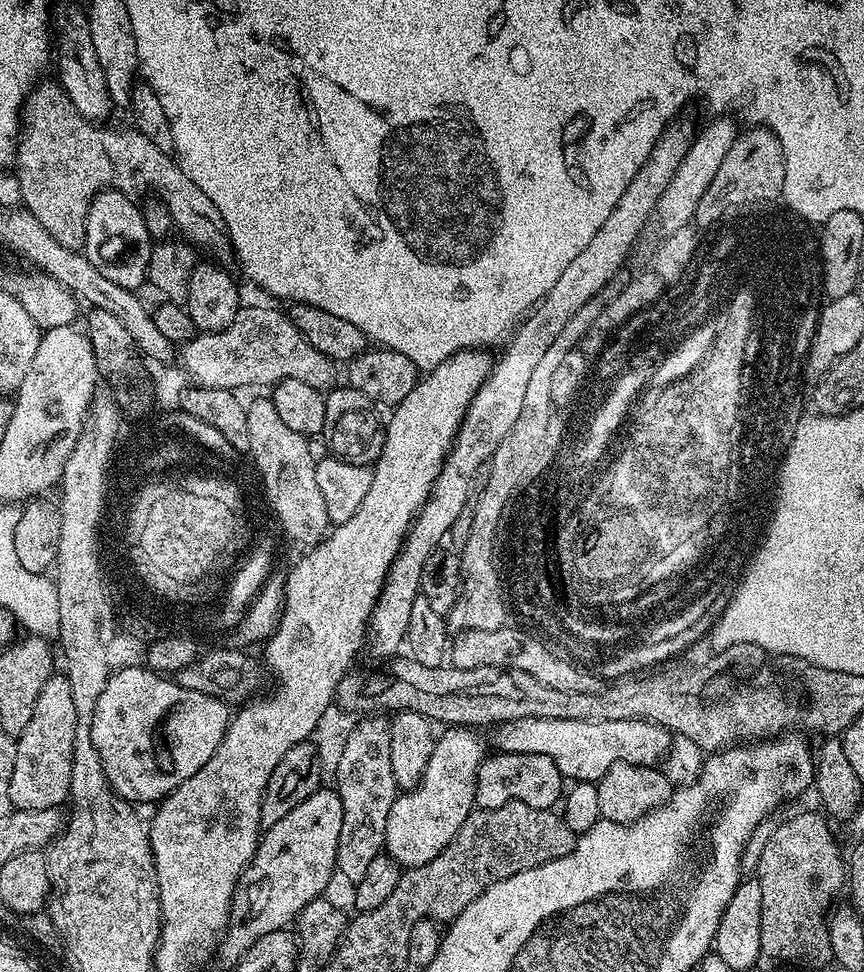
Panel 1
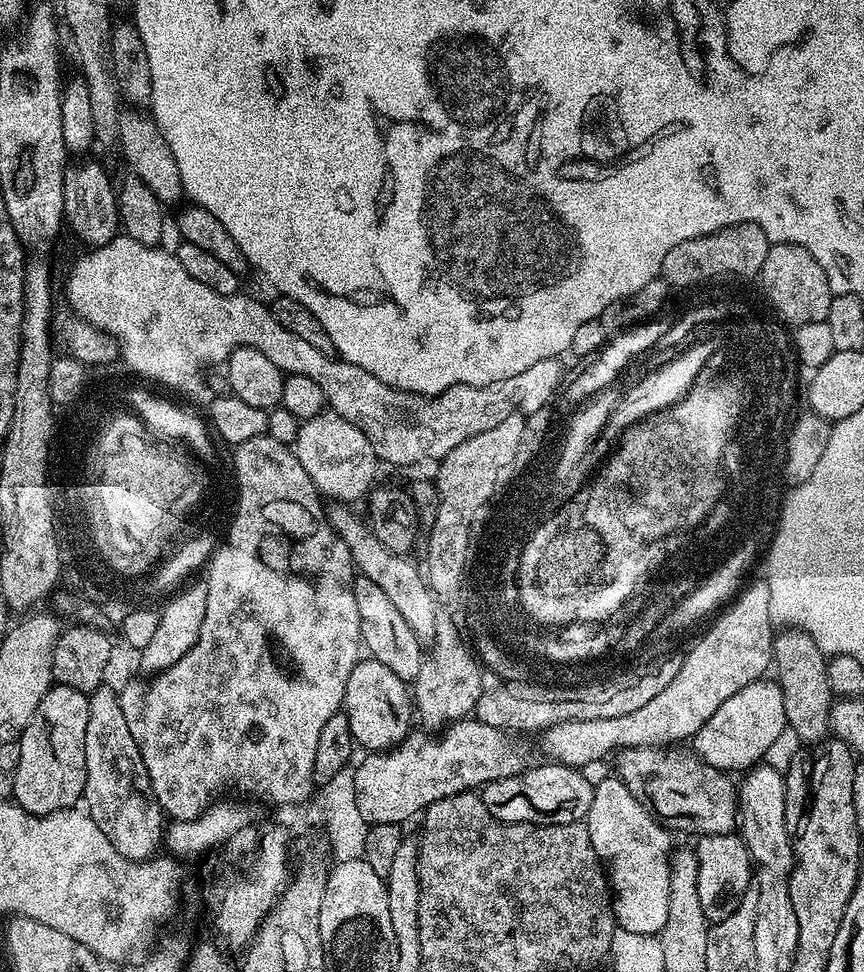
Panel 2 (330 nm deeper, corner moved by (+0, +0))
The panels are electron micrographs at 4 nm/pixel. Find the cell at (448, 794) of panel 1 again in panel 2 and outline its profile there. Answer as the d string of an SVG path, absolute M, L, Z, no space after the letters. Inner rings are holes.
M756 578L756 581L748 589L746 588L731 601L730 606L725 607L709 623L699 642L686 654L678 675L674 678L674 682L670 682L670 686L666 686L666 690L661 690L653 697L647 697L640 709L632 711L631 714L622 714L619 718L571 720L551 724L539 737L540 748L548 755L545 757L549 761L584 770L587 769L587 764L592 764L603 756L611 757L622 748L659 748L691 741L692 737L698 734L698 730L702 730L702 726L710 722L710 714L714 714L714 710L718 710L718 706L722 706L726 698L738 694L742 686L750 686L755 680L761 679L767 673L764 671L767 668L769 671L772 664L772 637L774 635L772 589L766 586L763 578Z

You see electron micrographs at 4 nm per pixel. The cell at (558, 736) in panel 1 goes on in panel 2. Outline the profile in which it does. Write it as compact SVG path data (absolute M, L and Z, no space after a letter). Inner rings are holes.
M761 678L726 698L726 702L710 714L710 722L692 737L690 748L719 772L743 773L767 757L764 755L779 742L783 732L786 732L786 706L782 706L782 690L775 679Z

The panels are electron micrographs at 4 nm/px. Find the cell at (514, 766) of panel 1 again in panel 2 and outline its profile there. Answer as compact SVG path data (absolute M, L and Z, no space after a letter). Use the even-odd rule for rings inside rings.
M543 763L537 768L525 767L516 776L485 784L478 795L486 810L501 822L511 824L574 824L583 821L590 810L593 781L588 781L583 771L567 764Z

